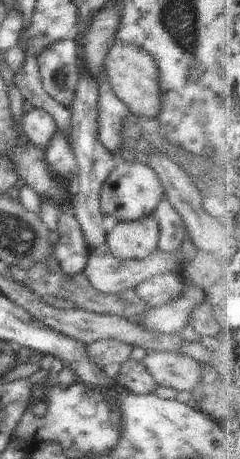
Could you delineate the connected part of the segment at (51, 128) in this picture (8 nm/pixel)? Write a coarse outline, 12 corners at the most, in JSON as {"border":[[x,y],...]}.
{"border":[[42,108],[22,115],[22,129],[38,149],[48,149],[58,131]]}

